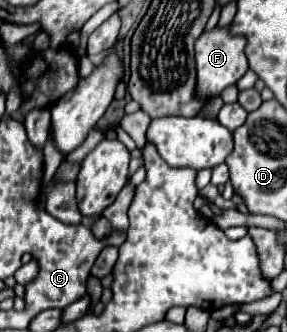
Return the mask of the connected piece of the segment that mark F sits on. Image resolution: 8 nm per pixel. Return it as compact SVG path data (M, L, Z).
M215 27L205 31L195 43L195 61L197 61L197 95L199 97L215 97L229 85L235 85L245 71L249 69L245 57L247 39L243 35L231 35L227 27Z

